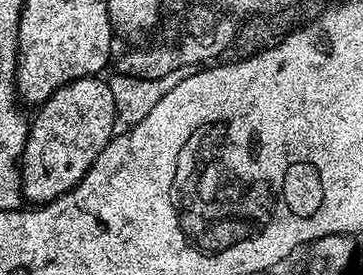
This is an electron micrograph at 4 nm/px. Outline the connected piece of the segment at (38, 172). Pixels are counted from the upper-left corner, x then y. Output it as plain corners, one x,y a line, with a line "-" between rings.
100,77
79,79
55,91
31,120
28,140
20,158
20,189
29,204
52,203
82,181
102,149
114,137
113,94

